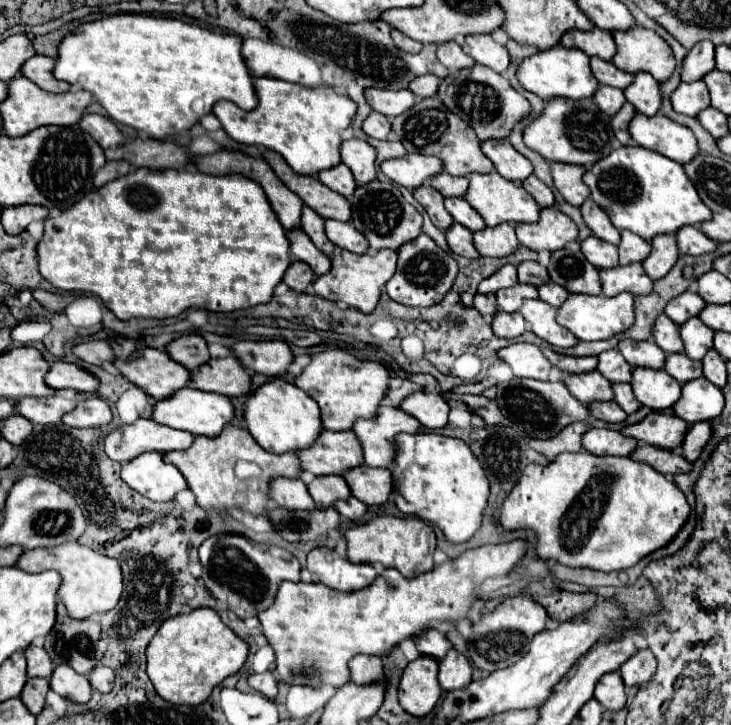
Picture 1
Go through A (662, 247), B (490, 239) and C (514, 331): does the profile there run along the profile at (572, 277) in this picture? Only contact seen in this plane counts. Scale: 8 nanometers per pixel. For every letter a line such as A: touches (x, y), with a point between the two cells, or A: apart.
A: apart
B: apart
C: apart

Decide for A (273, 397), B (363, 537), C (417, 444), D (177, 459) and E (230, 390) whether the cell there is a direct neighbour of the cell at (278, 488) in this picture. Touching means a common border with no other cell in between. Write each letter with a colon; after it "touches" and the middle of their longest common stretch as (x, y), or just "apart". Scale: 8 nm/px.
A: apart
B: apart
C: apart
D: touches (277, 476)
E: apart

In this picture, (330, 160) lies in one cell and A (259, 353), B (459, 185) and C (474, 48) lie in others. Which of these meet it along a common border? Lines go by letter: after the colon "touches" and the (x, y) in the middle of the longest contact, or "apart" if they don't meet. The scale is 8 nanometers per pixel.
A: apart
B: apart
C: apart

